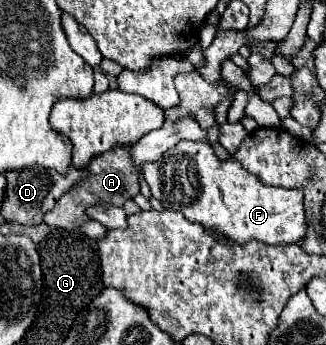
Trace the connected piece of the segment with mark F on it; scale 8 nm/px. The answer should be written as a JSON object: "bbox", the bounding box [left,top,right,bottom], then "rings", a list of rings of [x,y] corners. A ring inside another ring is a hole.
{"bbox":[143,141,307,245],"rings":[[[205,141],[177,143],[163,159],[147,163],[143,173],[151,187],[151,195],[159,199],[165,209],[181,211],[189,221],[205,229],[215,229],[239,245],[251,239],[269,245],[297,243],[307,235],[301,191],[259,183],[255,175],[245,171],[233,157],[219,161],[213,147]]]}

